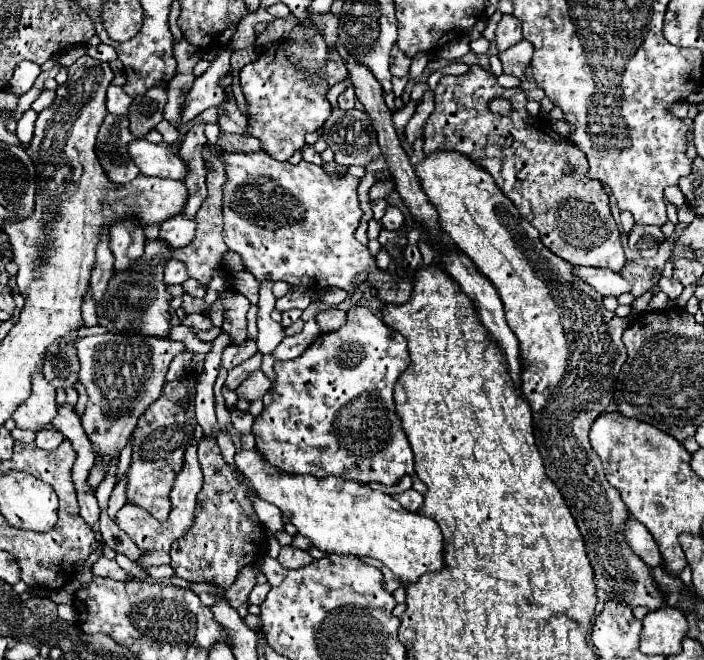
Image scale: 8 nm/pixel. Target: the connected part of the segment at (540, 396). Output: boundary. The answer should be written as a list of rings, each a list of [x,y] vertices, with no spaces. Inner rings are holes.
[[[455,151],[435,153],[431,157],[425,157],[425,161],[415,171],[419,175],[419,181],[423,183],[425,195],[439,213],[441,229],[499,291],[505,307],[505,319],[521,345],[521,391],[533,411],[533,431],[537,447],[545,461],[547,475],[555,481],[581,529],[587,555],[595,569],[597,589],[605,591],[613,599],[627,601],[631,607],[643,605],[651,611],[663,607],[663,595],[655,587],[649,567],[623,541],[621,525],[629,511],[619,499],[619,491],[615,491],[615,487],[611,487],[605,479],[601,459],[599,455],[595,455],[595,449],[589,443],[589,429],[611,403],[615,379],[619,377],[619,371],[627,359],[621,335],[631,324],[631,319],[619,318],[613,311],[607,310],[600,293],[581,279],[575,279],[571,275],[571,265],[543,247],[535,227],[531,227],[531,223],[527,223],[527,219],[519,215],[517,207],[501,193],[491,175],[471,163],[465,155],[459,155]],[[589,308],[594,308],[596,313],[587,313]]]

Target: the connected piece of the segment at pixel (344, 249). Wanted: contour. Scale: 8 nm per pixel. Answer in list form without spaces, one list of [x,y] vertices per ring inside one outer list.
[[[227,153],[225,155],[225,169],[227,169],[227,183],[229,183],[229,193],[223,193],[223,197],[231,203],[227,203],[229,207],[225,209],[223,213],[223,219],[225,219],[225,225],[223,225],[223,239],[227,243],[227,247],[235,253],[239,253],[243,257],[243,263],[245,263],[245,269],[251,271],[259,281],[263,281],[265,275],[271,275],[273,281],[287,281],[295,287],[305,287],[305,289],[325,289],[325,287],[341,287],[349,293],[355,293],[359,289],[361,283],[355,283],[355,279],[361,275],[361,273],[369,273],[369,283],[367,285],[373,285],[377,289],[377,299],[381,303],[387,303],[387,305],[403,305],[407,303],[407,299],[411,297],[411,281],[407,277],[399,277],[399,275],[391,275],[391,273],[385,273],[377,267],[373,255],[369,253],[367,245],[361,245],[355,237],[353,237],[353,231],[357,229],[359,221],[361,221],[361,205],[359,205],[359,199],[357,199],[357,185],[359,185],[359,179],[357,177],[351,177],[351,175],[327,175],[323,171],[323,167],[319,165],[313,165],[313,163],[307,163],[307,161],[299,161],[297,165],[291,165],[289,161],[277,161],[273,159],[271,155],[267,153],[253,153],[253,155],[243,155],[243,153]]]

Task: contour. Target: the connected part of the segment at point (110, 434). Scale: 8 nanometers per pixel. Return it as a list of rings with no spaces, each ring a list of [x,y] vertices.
[[[105,333],[83,337],[75,343],[75,347],[81,361],[79,381],[87,387],[89,395],[81,423],[89,441],[93,443],[95,453],[95,465],[89,471],[87,487],[89,491],[95,491],[105,479],[111,459],[115,459],[115,455],[119,457],[121,449],[127,445],[137,419],[161,397],[169,365],[177,353],[185,351],[185,345],[167,337]]]

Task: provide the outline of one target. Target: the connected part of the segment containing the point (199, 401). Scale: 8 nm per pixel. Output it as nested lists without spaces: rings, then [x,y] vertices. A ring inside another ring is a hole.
[[[221,333],[215,341],[211,341],[211,351],[205,355],[205,369],[203,373],[197,377],[197,397],[195,397],[195,405],[197,405],[197,423],[203,427],[205,437],[213,435],[215,431],[215,397],[213,397],[213,383],[217,379],[219,367],[221,367],[221,353],[223,347],[227,347],[231,343],[227,333]]]

